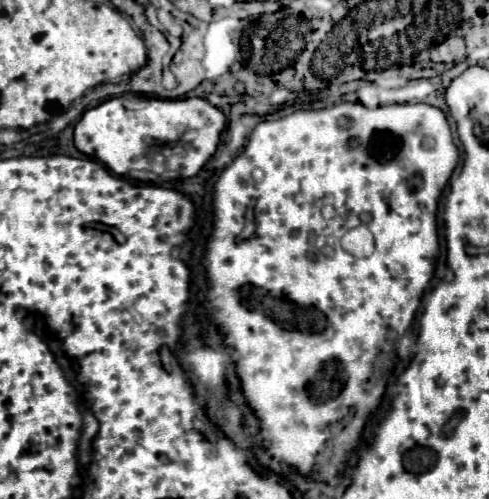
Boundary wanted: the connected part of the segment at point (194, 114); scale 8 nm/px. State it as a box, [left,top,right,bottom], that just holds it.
[75,96,227,178]

